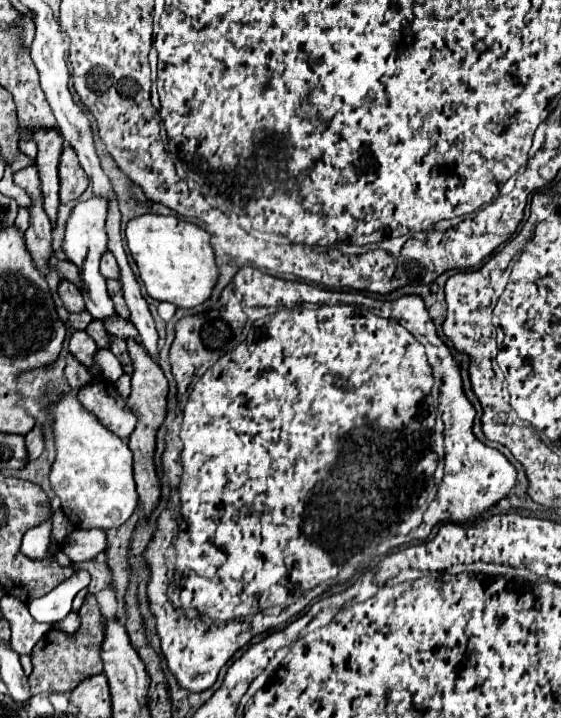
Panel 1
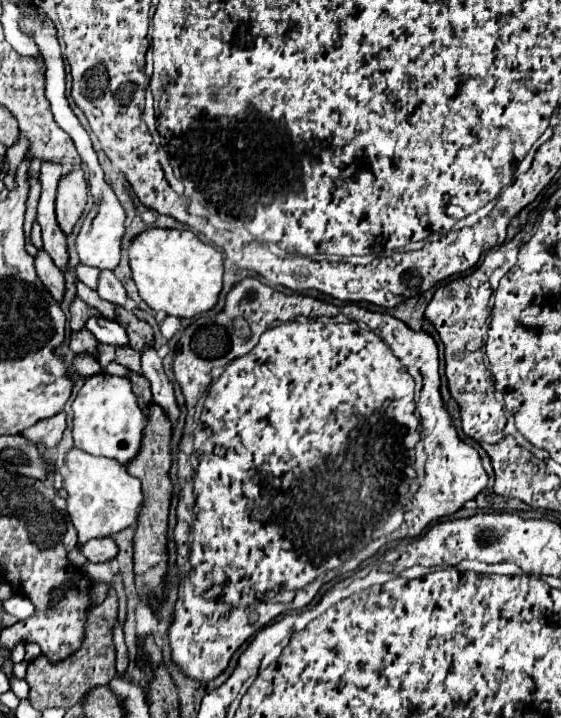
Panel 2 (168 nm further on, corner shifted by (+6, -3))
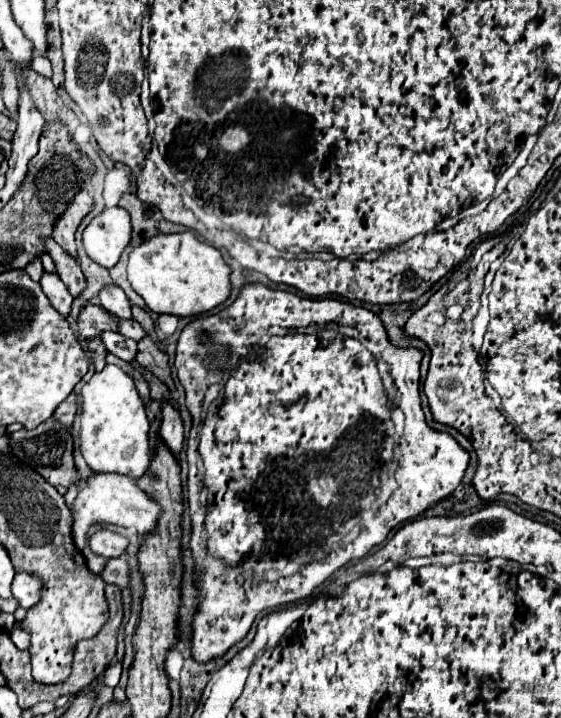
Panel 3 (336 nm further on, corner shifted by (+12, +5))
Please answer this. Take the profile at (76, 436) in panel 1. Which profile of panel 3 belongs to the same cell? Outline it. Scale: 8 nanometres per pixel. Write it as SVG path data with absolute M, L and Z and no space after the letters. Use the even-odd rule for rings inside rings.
M92 474L90 480L80 484L80 492L74 506L74 526L72 536L76 548L86 546L86 532L92 524L116 524L122 528L134 528L140 536L148 536L156 530L156 524L162 516L162 508L154 502L146 492L142 492L134 480L126 476L112 476L112 474Z

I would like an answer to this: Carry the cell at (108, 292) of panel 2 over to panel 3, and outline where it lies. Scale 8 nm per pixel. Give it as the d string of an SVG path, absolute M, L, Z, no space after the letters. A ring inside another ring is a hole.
M106 286L100 292L100 304L102 304L104 310L114 314L116 318L122 318L122 320L132 318L130 300L126 298L126 294L124 294L124 290L120 286Z

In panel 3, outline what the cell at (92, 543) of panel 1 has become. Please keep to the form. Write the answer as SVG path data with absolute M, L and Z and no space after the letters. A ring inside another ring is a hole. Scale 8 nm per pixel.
M100 528L96 534L90 536L88 546L92 548L92 552L96 552L104 558L120 558L128 548L128 538L112 532L112 530Z

